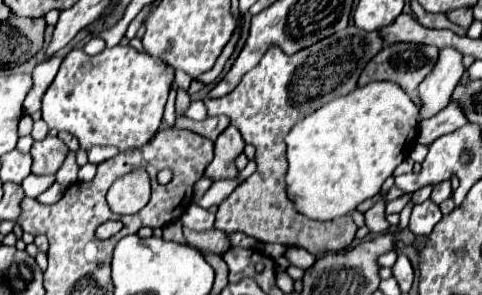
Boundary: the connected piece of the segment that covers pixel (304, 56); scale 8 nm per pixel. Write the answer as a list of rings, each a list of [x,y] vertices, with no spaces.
[[[353,24],[345,32],[337,32],[311,48],[305,48],[293,56],[287,56],[281,48],[271,46],[261,62],[243,76],[239,86],[223,98],[205,98],[207,116],[227,114],[231,124],[239,128],[243,140],[257,148],[257,170],[237,190],[219,204],[215,216],[215,228],[231,234],[243,232],[259,242],[277,242],[283,246],[299,246],[315,256],[325,252],[339,252],[347,248],[357,232],[357,224],[351,214],[331,220],[315,222],[299,214],[285,194],[285,144],[283,138],[299,120],[327,104],[337,96],[345,96],[357,88],[357,78],[363,66],[383,48],[379,32],[363,32]]]

